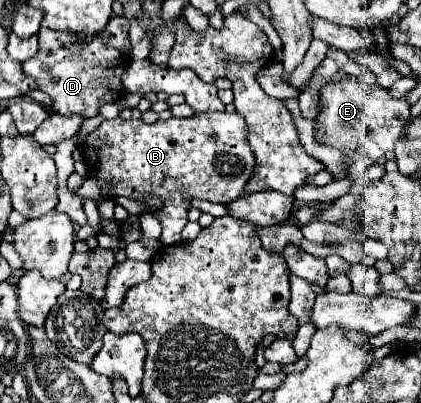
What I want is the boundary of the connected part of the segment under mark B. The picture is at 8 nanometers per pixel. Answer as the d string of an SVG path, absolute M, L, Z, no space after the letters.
M202 112L192 118L170 118L166 122L154 122L146 124L142 120L130 118L114 118L106 120L90 132L82 142L80 142L80 152L84 156L84 162L88 166L88 176L98 178L108 182L104 186L104 196L118 198L126 196L132 200L144 200L150 196L156 196L162 200L162 206L154 210L152 214L160 220L162 224L162 244L176 244L180 242L180 232L182 226L186 224L186 212L190 210L188 200L184 198L184 190L190 190L190 194L198 200L216 200L218 204L230 204L238 196L242 196L244 186L248 184L252 170L254 170L254 154L248 146L248 128L244 124L244 118L238 114L228 114L228 112Z

